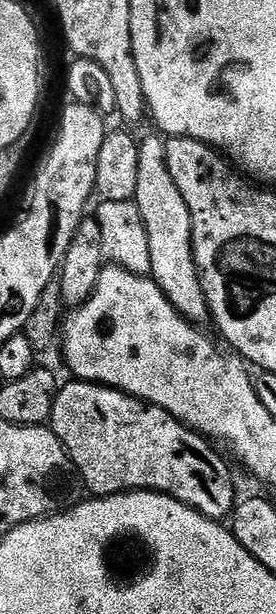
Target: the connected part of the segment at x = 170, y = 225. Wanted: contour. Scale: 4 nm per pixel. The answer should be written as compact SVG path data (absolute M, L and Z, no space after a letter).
M151 132L139 139L138 188L134 199L138 212L142 212L142 224L146 224L146 240L150 246L151 279L162 288L166 300L188 322L204 324L209 321L208 301L200 284L200 273L192 252L192 221L186 199L178 192L174 176L166 164L165 139Z

